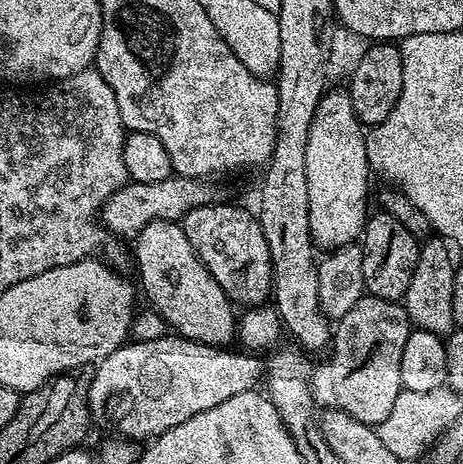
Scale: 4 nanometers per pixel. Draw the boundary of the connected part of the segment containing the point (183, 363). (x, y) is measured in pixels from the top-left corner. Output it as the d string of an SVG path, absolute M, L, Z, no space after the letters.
M165 334L158 338L150 338L148 340L137 339L131 342L127 342L122 346L118 347L108 354L104 359L100 360L95 367L96 371L91 375L90 386L89 386L89 408L91 417L98 423L98 421L110 426L116 430L117 435L124 437L125 439L143 440L151 439L155 436L159 436L161 433L167 432L172 426L178 426L181 422L186 422L188 418L192 418L195 414L207 412L212 409L213 406L218 406L222 402L226 402L230 398L234 398L237 394L253 391L261 380L264 374L264 364L256 356L256 354L249 354L242 350L238 352L232 352L230 348L218 348L213 347L211 344L196 342L192 339L184 339L182 336L177 334Z

